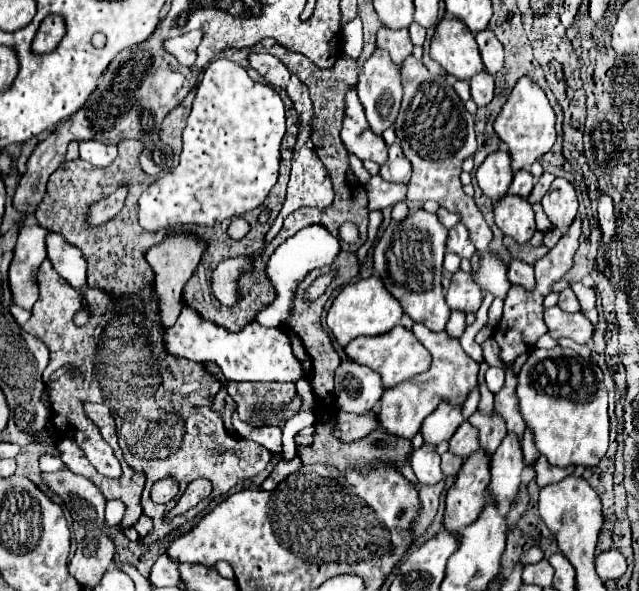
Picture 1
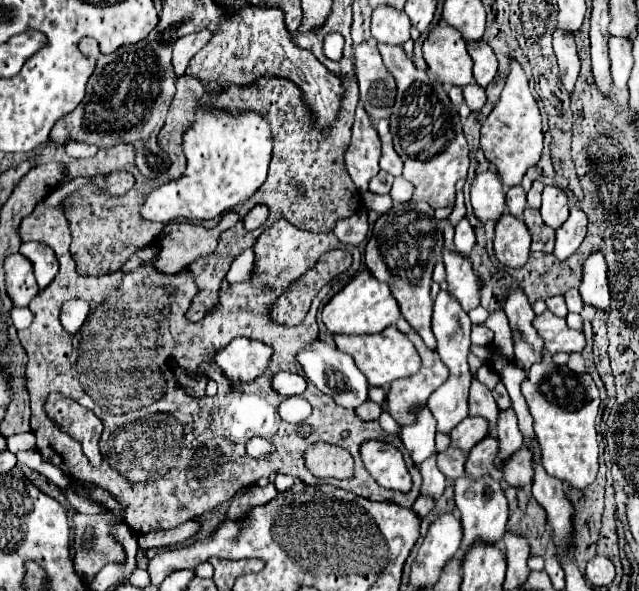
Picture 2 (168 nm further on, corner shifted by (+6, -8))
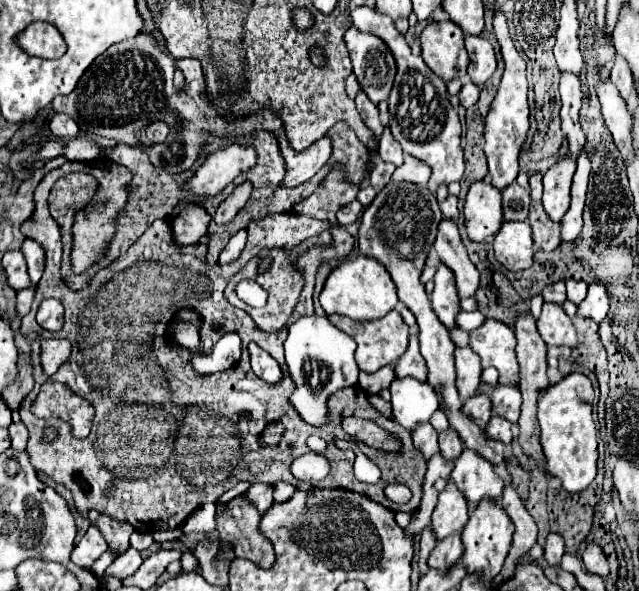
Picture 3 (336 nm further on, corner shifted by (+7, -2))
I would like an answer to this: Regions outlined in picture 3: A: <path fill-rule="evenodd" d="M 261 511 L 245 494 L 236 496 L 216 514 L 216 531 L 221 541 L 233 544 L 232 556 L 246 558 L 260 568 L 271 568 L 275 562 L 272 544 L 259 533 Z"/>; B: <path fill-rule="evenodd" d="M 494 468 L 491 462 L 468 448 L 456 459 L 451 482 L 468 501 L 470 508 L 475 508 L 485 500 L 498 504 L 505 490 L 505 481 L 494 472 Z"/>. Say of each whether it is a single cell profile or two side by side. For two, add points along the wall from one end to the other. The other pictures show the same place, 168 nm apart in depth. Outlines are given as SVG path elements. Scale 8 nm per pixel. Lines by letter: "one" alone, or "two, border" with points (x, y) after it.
A: one
B: one

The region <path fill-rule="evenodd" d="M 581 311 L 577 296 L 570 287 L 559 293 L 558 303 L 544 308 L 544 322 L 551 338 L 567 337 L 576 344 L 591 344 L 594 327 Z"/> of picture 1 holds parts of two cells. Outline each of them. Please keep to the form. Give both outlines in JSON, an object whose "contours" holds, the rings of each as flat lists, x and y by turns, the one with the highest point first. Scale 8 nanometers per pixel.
{"contours":[[[570,287,565,288,565,290,562,290,561,293,559,293,559,299,556,306,559,306,561,310,564,310,564,312,567,313,582,312,579,300]],[[556,305,544,308,544,322,549,336,554,339,567,337,580,345,591,344,595,328,583,313,567,313]]]}

